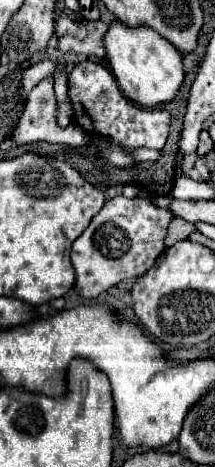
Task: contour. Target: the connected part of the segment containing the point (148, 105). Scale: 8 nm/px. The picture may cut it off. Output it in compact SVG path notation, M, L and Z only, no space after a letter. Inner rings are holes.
M114 21L104 37L104 47L108 51L112 73L130 101L138 103L144 109L154 109L176 99L184 81L182 55L170 47L170 43L156 31L150 27L126 27L120 21Z

